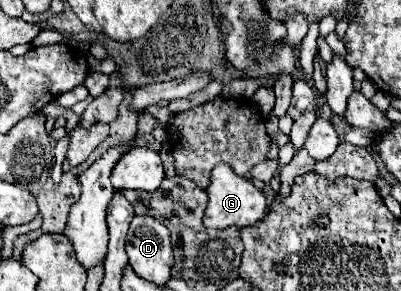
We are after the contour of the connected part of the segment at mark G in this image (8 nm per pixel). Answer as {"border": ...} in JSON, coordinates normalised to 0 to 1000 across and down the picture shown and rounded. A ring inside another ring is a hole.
{"border":[[[544,564],[529,584],[529,625],[514,646],[519,660],[519,715],[509,735],[509,777],[514,784],[564,784],[589,770],[594,784],[638,770],[663,742],[663,680],[653,653],[643,653],[618,612],[594,605],[569,564]]]}

